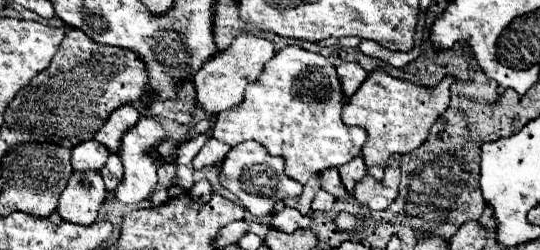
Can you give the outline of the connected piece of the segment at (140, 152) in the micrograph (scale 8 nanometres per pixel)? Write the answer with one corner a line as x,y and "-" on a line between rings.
140,113
140,119
134,127
126,129
124,137
122,137
122,145
120,145
120,159
122,159
122,165
124,165
124,177
120,179
118,187
114,189
118,201
122,203
140,203
140,201
146,201
152,197
152,193
156,191
156,185
158,185
158,175
156,175
156,169
158,169
158,159
162,157
158,153
158,145
164,141
166,133
164,133
164,127
154,119
154,117
148,117
144,113

